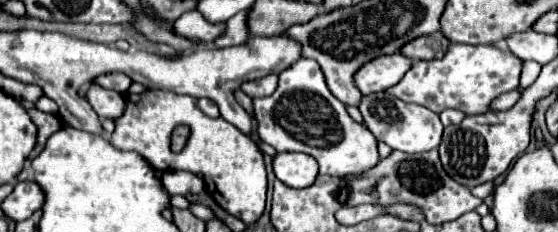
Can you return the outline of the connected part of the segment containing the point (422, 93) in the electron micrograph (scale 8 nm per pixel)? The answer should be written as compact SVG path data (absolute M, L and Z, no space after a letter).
M450 44L442 60L416 60L408 74L388 92L404 102L422 104L436 114L446 108L456 108L464 114L486 114L492 100L518 88L520 72L522 60L506 46Z

